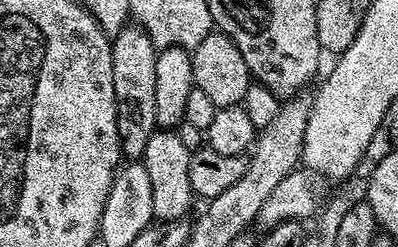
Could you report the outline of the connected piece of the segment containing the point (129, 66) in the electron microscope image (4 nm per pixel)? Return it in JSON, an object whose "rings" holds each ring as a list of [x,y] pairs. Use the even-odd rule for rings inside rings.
{"rings":[[[134,23],[124,25],[120,33],[114,34],[111,41],[113,55],[113,95],[117,111],[117,135],[119,151],[124,158],[142,158],[145,143],[157,132],[157,106],[155,89],[157,84],[157,50],[144,29]]]}

